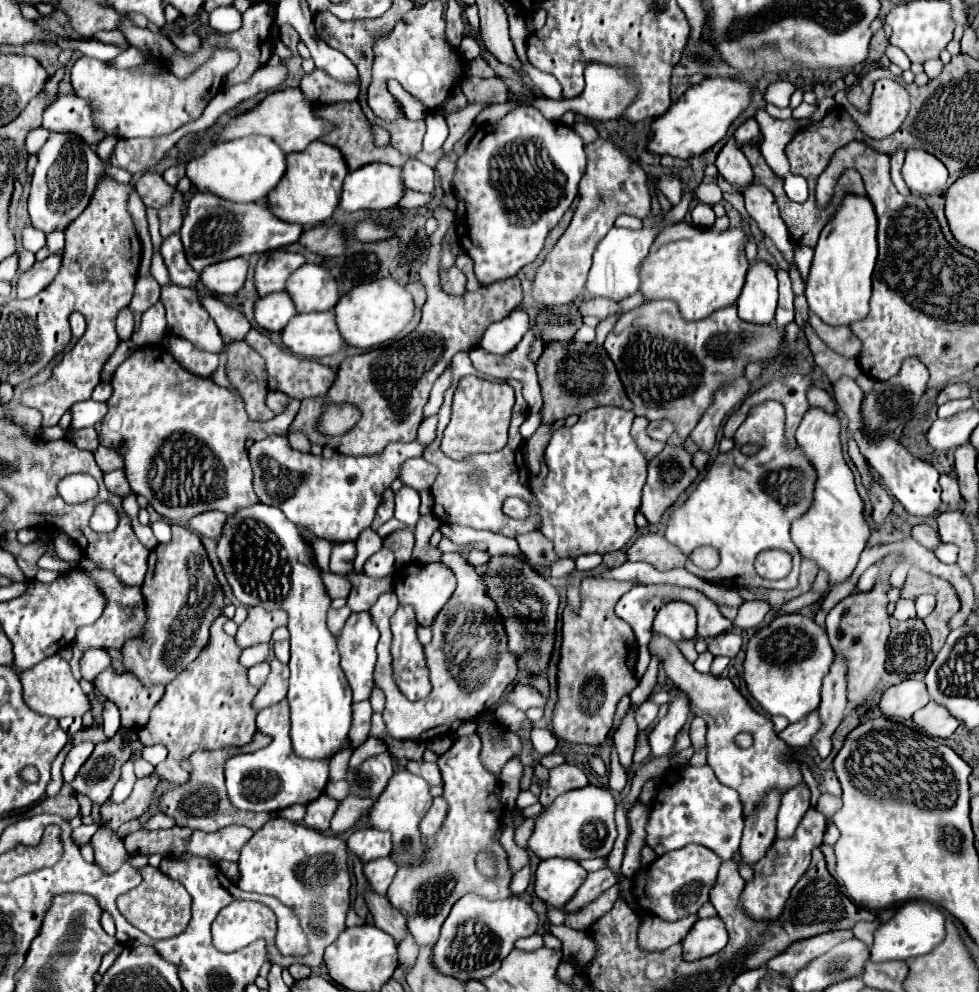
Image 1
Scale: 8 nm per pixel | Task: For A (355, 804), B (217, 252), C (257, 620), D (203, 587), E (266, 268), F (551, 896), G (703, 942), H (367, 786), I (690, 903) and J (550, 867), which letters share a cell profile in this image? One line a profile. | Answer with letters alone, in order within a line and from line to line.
A
B
C
D
E
F J
G
H
I

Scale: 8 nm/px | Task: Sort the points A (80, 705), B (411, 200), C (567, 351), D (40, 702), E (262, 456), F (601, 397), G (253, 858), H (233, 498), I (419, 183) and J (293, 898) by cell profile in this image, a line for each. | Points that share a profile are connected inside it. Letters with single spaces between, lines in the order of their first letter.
A D
B
C F
E
G J
H
I

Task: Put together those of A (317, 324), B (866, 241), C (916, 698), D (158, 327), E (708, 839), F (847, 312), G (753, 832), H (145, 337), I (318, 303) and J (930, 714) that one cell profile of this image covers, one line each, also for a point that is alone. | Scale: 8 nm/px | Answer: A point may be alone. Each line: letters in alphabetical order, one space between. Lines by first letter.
A
B F
C
D H
E
G
I
J

